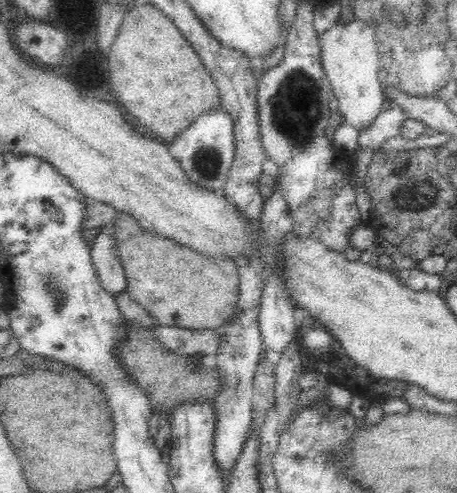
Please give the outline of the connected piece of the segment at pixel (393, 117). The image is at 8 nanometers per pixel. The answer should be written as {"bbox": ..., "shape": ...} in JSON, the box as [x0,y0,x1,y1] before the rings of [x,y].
{"bbox":[358,105,407,149],"shape":[[[396,105],[391,109],[381,110],[381,113],[358,133],[358,147],[374,149],[382,145],[387,139],[397,137],[403,122],[407,119],[406,113]]]}

